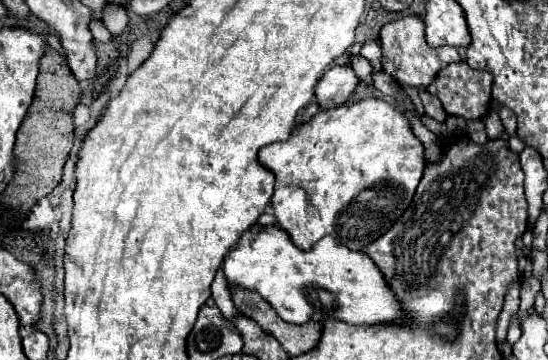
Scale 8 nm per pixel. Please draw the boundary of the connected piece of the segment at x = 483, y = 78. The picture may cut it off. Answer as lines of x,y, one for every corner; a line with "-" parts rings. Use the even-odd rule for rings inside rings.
462,60
462,62
454,62
454,64
442,68
442,72
438,72
436,80
428,86
428,92
432,92
434,96
440,98
440,102
448,114
460,116
466,120
480,120
490,112
490,104
492,104
490,88
492,88
492,74
472,70

